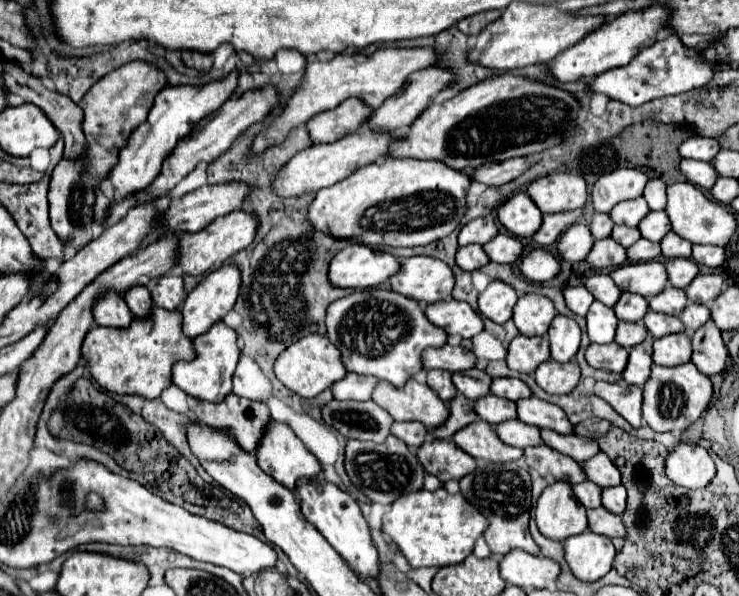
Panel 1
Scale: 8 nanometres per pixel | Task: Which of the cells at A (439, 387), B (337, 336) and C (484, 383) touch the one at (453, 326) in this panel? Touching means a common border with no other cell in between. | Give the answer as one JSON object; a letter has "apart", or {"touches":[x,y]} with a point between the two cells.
{"A":"apart","B":{"touches":[432,323]},"C":"apart"}

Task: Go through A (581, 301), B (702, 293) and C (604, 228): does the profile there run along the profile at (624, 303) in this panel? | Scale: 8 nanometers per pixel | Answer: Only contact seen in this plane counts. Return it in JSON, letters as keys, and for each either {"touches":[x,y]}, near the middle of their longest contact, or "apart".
{"A":"apart","B":"apart","C":"apart"}

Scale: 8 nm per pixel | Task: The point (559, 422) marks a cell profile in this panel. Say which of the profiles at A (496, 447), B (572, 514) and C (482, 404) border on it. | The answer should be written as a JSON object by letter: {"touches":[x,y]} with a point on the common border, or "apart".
{"A":"apart","B":"apart","C":{"touches":[516,410]}}

